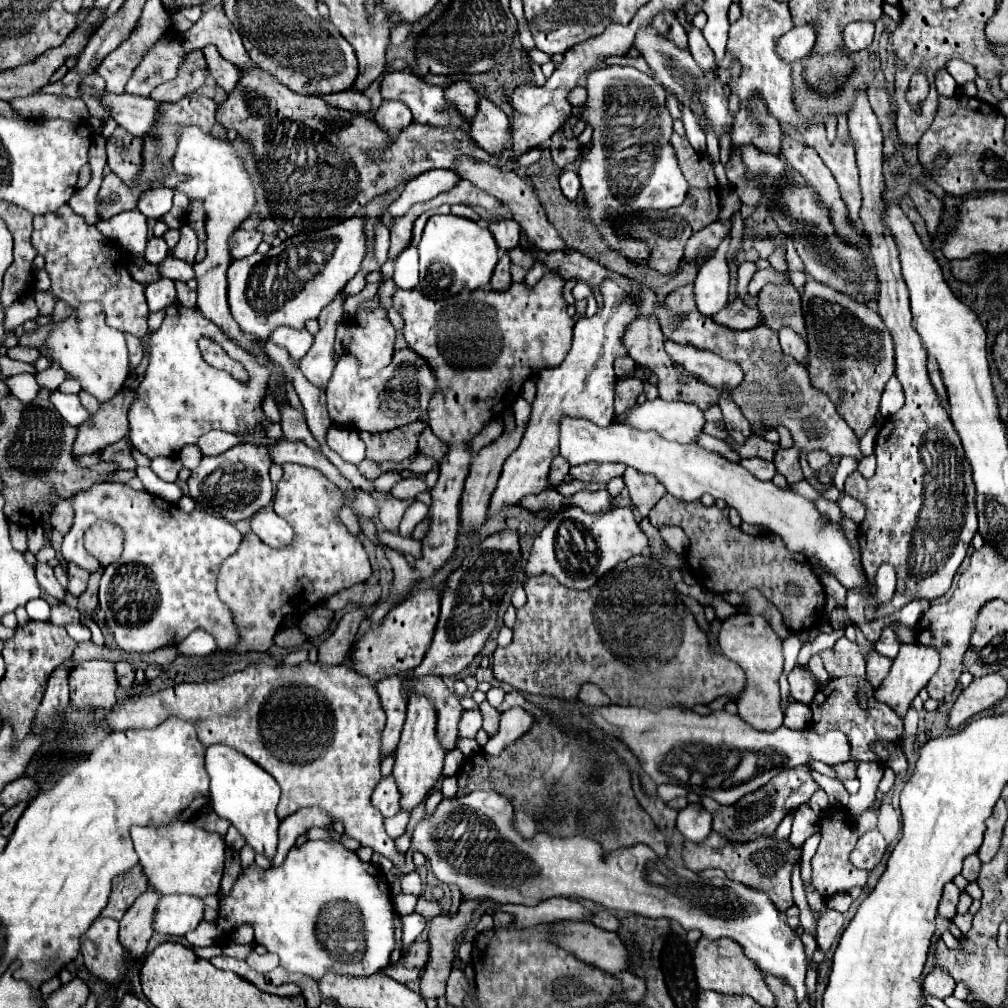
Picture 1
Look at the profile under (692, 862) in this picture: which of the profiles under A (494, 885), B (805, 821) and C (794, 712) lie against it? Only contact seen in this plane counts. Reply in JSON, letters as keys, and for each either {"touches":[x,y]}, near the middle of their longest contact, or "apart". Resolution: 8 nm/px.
{"A":{"touches":[757,889]},"B":{"touches":[794,844]},"C":"apart"}

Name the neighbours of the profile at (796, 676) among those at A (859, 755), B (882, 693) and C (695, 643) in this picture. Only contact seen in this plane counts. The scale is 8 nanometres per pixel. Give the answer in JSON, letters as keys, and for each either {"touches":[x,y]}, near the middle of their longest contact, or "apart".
{"A":{"touches":[813,696]},"B":"apart","C":"apart"}

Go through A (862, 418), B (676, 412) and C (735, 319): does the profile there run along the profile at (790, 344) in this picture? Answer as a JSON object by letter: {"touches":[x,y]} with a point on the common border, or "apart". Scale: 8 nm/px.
{"A":{"touches":[808,353]},"B":"apart","C":"apart"}

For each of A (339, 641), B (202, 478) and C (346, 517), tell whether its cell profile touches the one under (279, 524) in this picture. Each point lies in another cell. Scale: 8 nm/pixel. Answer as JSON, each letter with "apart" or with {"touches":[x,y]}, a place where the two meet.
{"A":"apart","B":{"touches":[259,510]},"C":"apart"}

